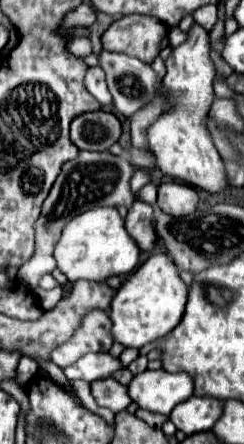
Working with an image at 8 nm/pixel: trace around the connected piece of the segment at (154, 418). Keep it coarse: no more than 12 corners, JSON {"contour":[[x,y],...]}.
{"contour":[[137,411],[137,417],[143,419],[149,427],[161,427],[167,421],[163,415],[149,411]]}

